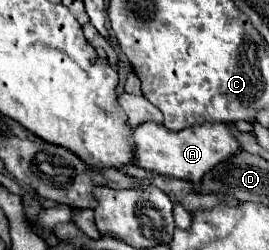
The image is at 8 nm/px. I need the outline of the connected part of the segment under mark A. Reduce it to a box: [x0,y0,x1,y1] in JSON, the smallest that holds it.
[134,122,240,182]

